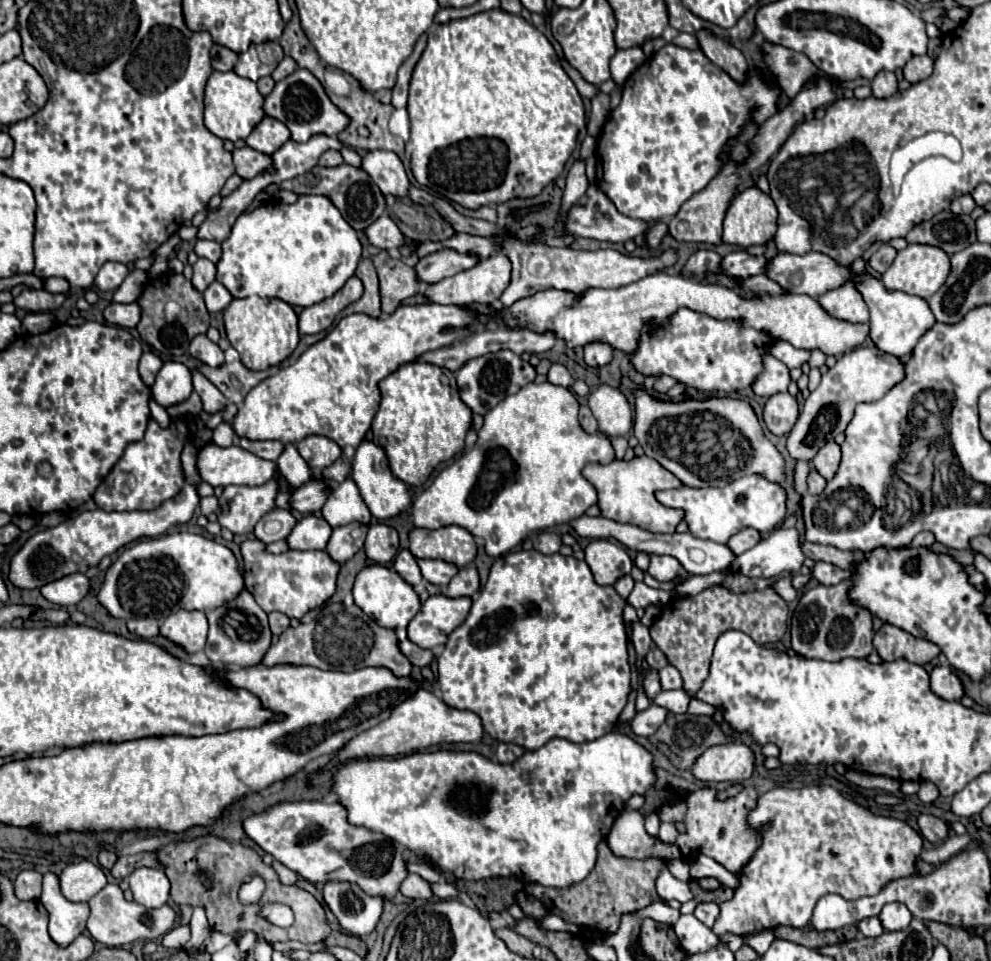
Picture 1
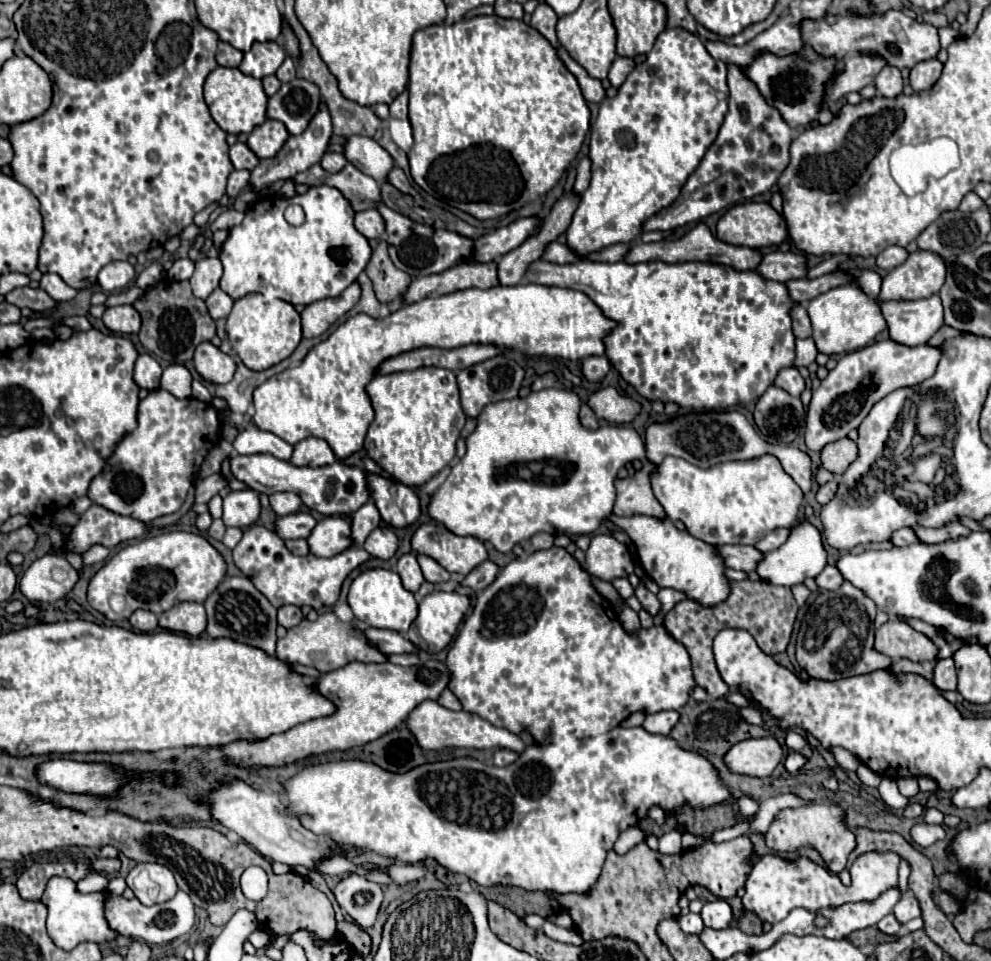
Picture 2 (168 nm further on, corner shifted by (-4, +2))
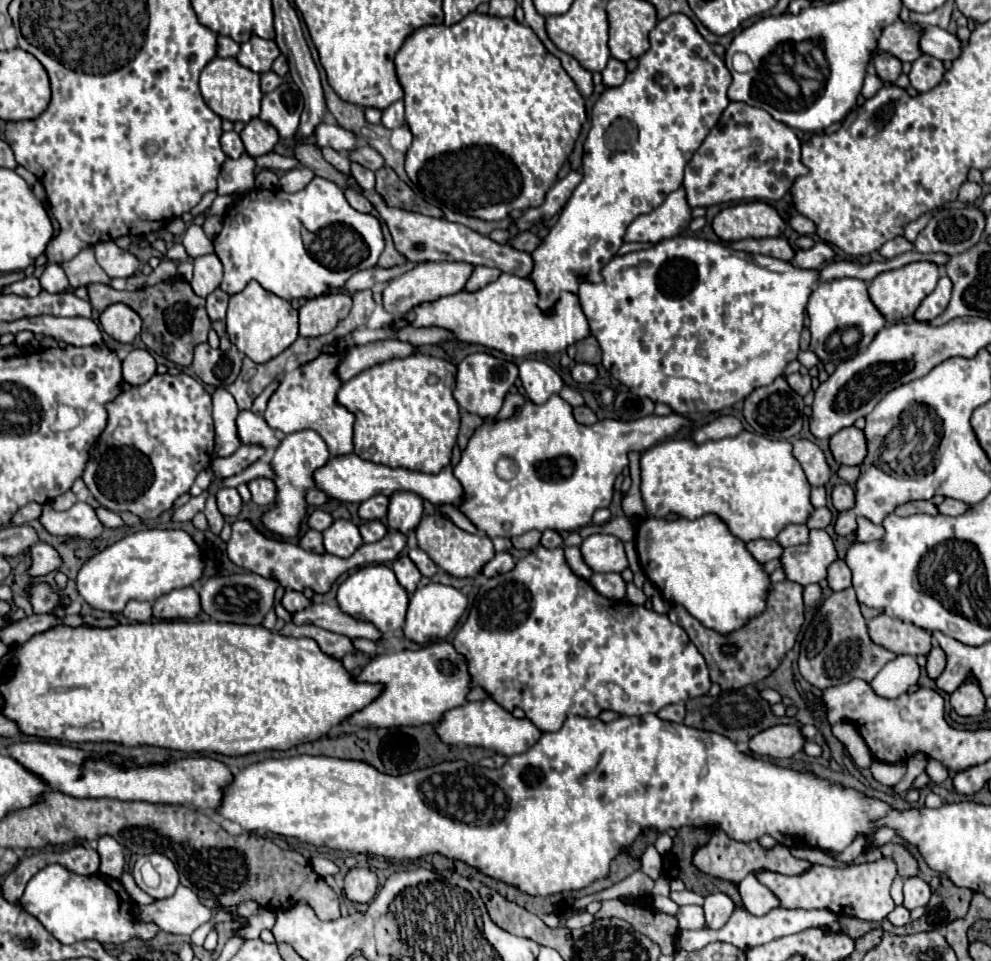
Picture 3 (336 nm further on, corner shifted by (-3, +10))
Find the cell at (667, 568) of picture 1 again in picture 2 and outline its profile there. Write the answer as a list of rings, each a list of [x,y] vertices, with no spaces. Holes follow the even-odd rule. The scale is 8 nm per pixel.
[[[615,514],[607,516],[609,522],[613,522],[617,528],[629,534],[633,540],[639,560],[645,568],[645,572],[661,586],[661,588],[675,588],[683,590],[687,598],[693,598],[705,606],[713,606],[717,602],[723,602],[729,594],[729,580],[723,576],[723,562],[715,552],[715,546],[705,544],[697,538],[693,538],[687,530],[677,530],[671,520],[657,520],[649,516],[631,516],[621,518]]]

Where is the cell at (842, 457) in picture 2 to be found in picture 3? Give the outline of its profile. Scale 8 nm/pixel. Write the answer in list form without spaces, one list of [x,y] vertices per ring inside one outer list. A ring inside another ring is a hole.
[[[856,426],[840,430],[840,434],[834,434],[830,438],[830,450],[838,464],[844,464],[844,466],[862,464],[866,458],[866,452],[868,452],[864,430],[856,428]]]

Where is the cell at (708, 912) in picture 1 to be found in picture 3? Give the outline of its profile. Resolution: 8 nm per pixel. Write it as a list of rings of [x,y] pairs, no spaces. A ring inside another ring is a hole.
[[[722,892],[706,896],[706,902],[704,902],[706,926],[714,928],[714,930],[720,928],[720,926],[724,926],[724,922],[728,922],[728,918],[730,918],[730,914],[732,914],[734,908],[736,908],[734,902],[726,894],[722,894]]]

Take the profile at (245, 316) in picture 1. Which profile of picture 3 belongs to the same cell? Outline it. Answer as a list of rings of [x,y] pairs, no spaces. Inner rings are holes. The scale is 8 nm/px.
[[[250,282],[240,294],[230,296],[226,332],[230,342],[256,364],[268,362],[270,358],[284,352],[298,338],[298,310],[276,294],[264,290],[258,282]]]

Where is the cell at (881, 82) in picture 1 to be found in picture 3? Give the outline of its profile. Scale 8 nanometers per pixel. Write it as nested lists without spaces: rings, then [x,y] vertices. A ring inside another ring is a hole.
[[[878,52],[878,54],[874,56],[872,64],[874,64],[876,74],[878,74],[884,82],[888,82],[888,84],[896,82],[896,78],[898,78],[900,72],[902,72],[902,70],[900,70],[902,62],[900,62],[896,56],[888,54],[888,52]]]

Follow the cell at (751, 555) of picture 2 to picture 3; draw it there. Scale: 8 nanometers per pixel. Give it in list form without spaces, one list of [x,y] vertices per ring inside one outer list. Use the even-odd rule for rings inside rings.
[[[756,540],[756,542],[748,542],[746,546],[752,552],[752,556],[762,564],[768,562],[768,560],[780,558],[782,552],[784,552],[784,548],[774,540]]]

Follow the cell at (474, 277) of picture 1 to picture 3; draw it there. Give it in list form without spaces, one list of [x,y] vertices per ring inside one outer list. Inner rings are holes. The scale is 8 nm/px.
[[[426,262],[426,264],[418,264],[410,272],[390,280],[390,284],[384,288],[384,292],[382,292],[384,310],[392,316],[400,316],[400,314],[414,310],[416,306],[420,306],[424,302],[434,302],[442,296],[456,294],[456,292],[464,290],[464,284],[470,278],[470,274],[472,274],[472,266],[468,266],[466,262]]]

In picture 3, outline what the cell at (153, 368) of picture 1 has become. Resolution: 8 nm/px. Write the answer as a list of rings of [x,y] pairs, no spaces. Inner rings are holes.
[[[132,350],[122,362],[122,378],[130,386],[148,382],[156,374],[156,362],[146,350]]]

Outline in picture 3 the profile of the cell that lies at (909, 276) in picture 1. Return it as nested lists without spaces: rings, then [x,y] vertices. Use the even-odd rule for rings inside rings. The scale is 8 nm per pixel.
[[[914,262],[914,264],[906,264],[898,270],[888,270],[878,274],[870,286],[868,286],[868,294],[872,304],[878,308],[878,312],[886,318],[888,324],[898,324],[904,318],[914,316],[916,308],[920,306],[920,302],[934,290],[936,282],[940,278],[940,268],[932,262]]]

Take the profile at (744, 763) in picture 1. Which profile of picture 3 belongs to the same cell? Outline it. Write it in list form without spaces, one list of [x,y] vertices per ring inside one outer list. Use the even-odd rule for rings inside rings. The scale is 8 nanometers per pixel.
[[[798,724],[794,726],[772,726],[750,742],[750,750],[756,756],[766,756],[766,758],[790,758],[796,752],[804,748],[806,738],[802,736],[802,730]]]

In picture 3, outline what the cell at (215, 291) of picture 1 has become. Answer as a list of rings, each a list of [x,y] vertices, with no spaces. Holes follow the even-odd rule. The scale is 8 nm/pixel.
[[[216,288],[210,296],[206,296],[206,312],[210,320],[224,320],[228,308],[228,294],[224,294],[220,288]]]

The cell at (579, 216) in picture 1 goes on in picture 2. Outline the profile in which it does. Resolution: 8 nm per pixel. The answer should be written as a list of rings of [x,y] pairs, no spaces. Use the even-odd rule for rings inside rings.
[[[727,66],[727,84],[731,92],[729,112],[717,140],[711,144],[697,170],[685,182],[681,196],[671,206],[647,218],[643,224],[643,232],[673,230],[737,202],[763,194],[777,182],[777,174],[781,174],[781,170],[785,170],[785,166],[789,164],[791,128],[783,120],[779,110],[765,100],[755,82],[745,76],[741,66]]]

